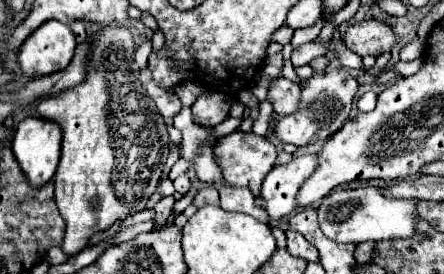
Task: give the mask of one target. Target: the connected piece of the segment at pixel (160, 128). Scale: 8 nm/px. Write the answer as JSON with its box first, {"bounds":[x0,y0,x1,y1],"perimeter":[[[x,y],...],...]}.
{"bounds":[38,26,170,256],"perimeter":[[[106,26],[102,38],[92,40],[92,46],[88,78],[80,86],[64,90],[60,98],[44,98],[38,104],[38,116],[62,128],[62,156],[54,188],[56,206],[66,222],[62,242],[66,256],[78,254],[94,234],[148,206],[170,146],[166,122],[140,86],[130,28]]]}

